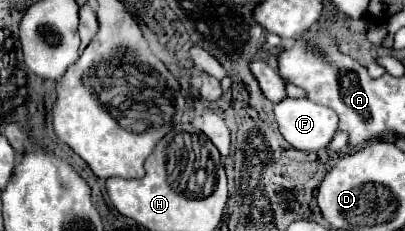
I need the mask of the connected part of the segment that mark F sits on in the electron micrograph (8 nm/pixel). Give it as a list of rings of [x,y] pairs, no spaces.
[[[285,98],[275,104],[275,118],[283,138],[297,150],[327,148],[337,132],[337,114],[307,98]]]

